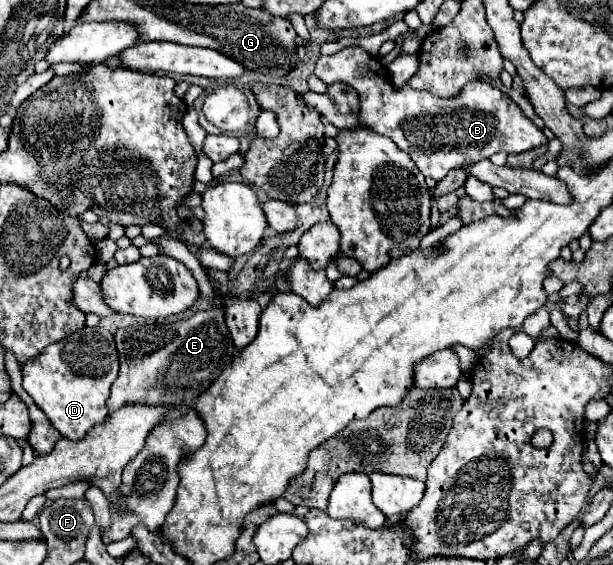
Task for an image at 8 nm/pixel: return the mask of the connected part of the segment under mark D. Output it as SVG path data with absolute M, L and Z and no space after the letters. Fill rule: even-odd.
M96 326L68 334L50 344L36 358L22 364L22 386L52 426L68 440L82 440L86 432L108 418L108 394L118 376L118 352L108 330Z

